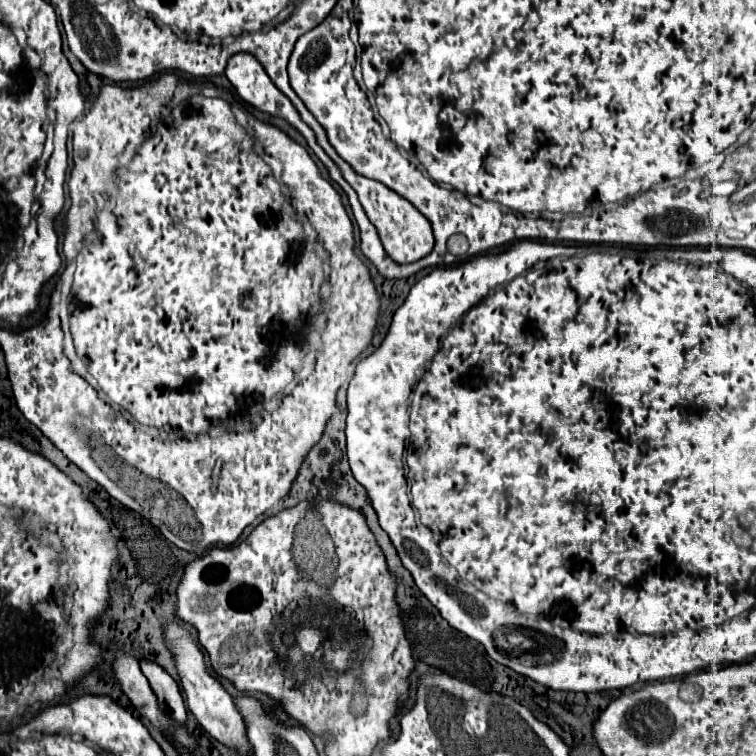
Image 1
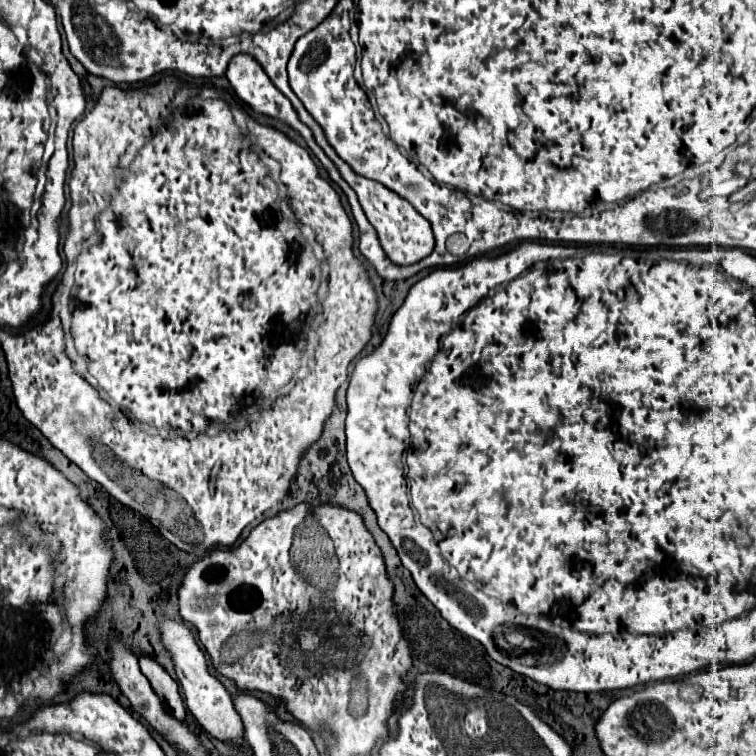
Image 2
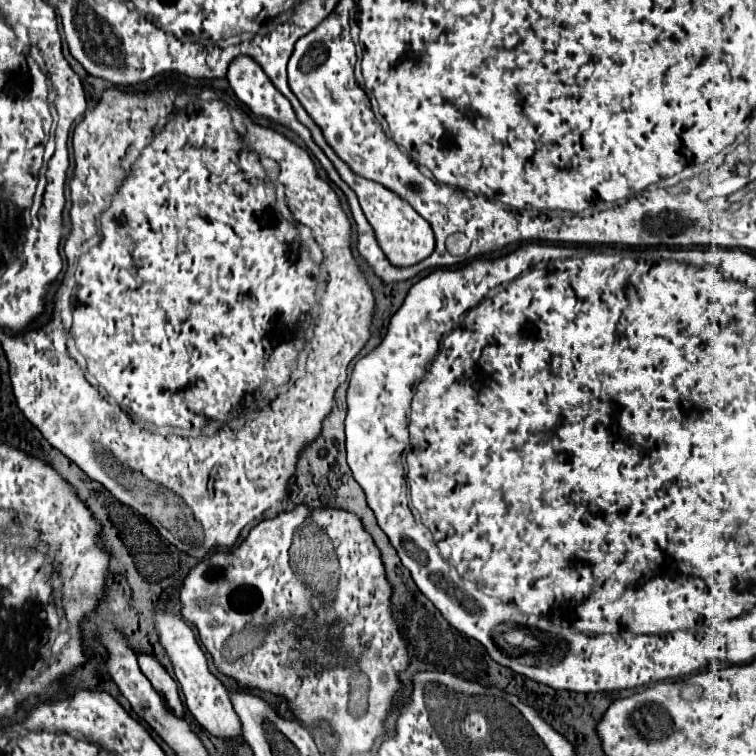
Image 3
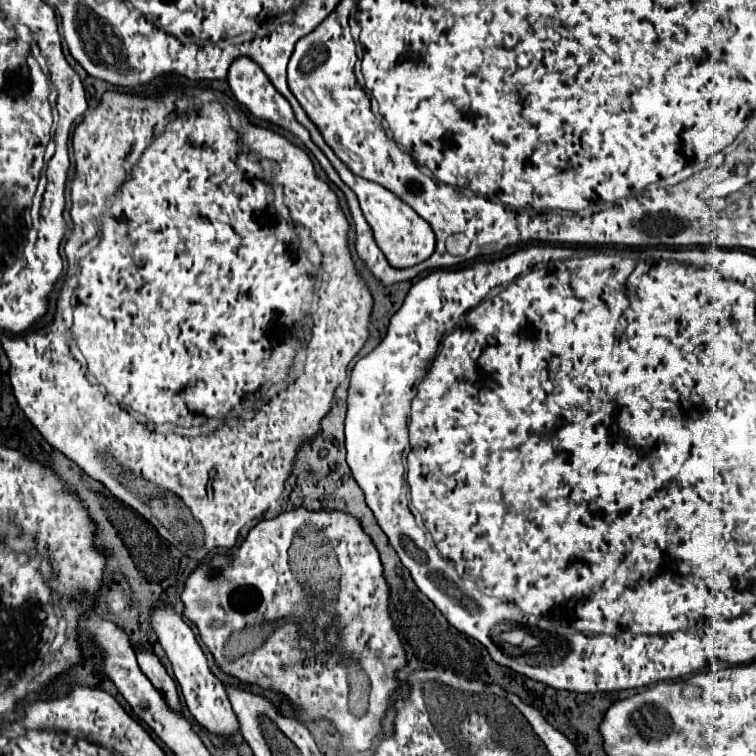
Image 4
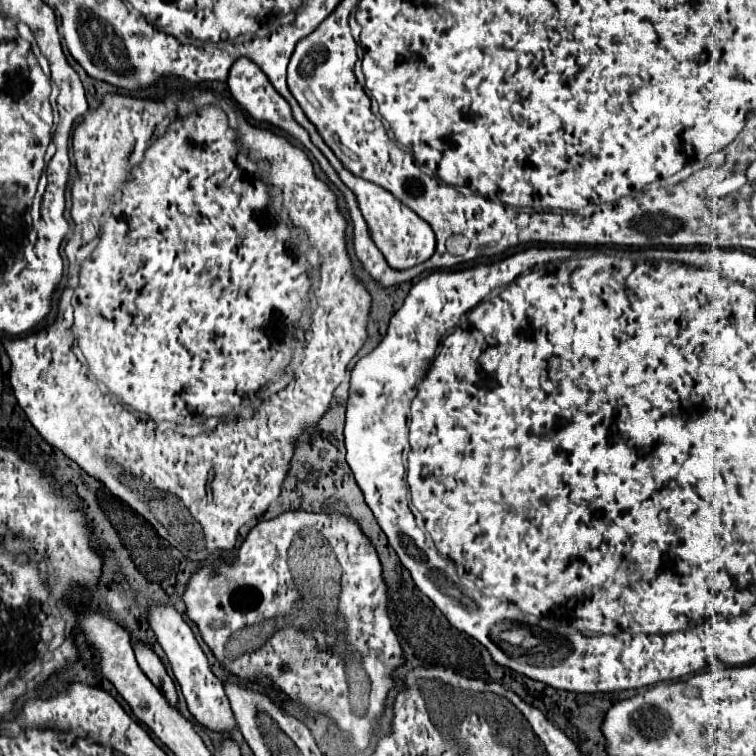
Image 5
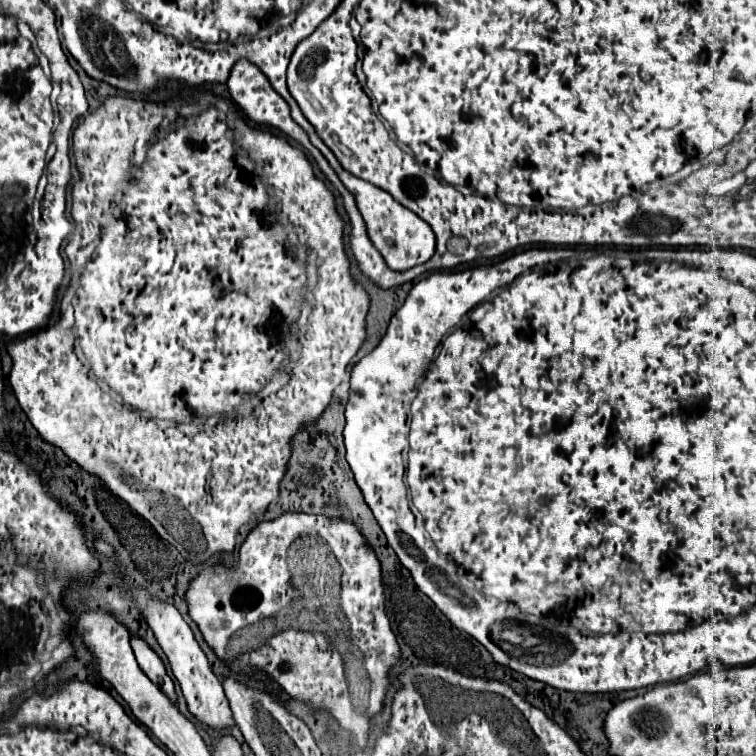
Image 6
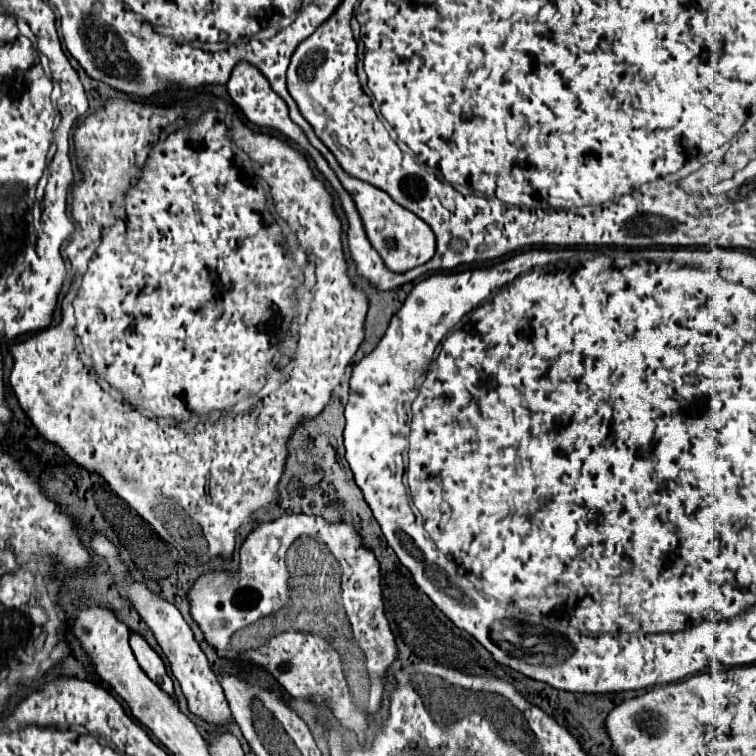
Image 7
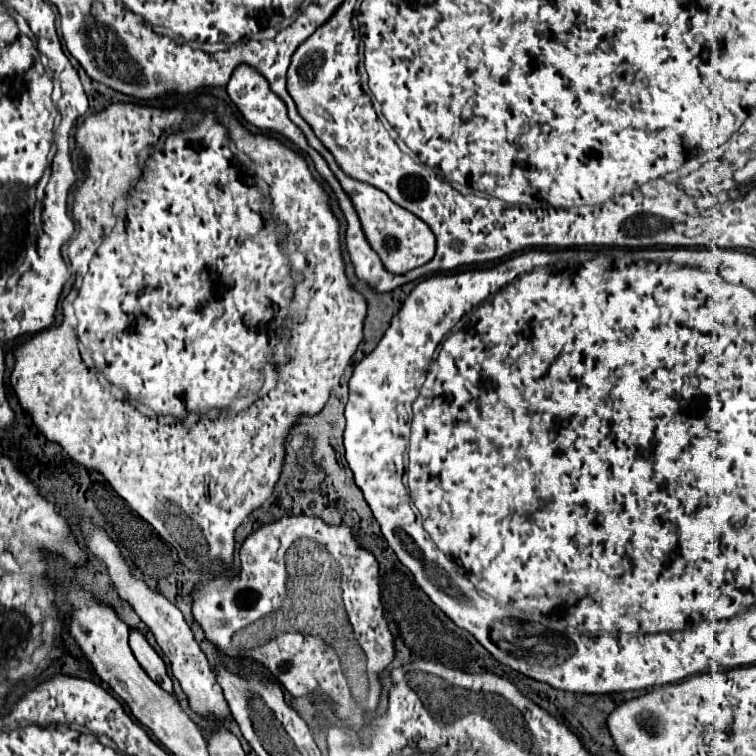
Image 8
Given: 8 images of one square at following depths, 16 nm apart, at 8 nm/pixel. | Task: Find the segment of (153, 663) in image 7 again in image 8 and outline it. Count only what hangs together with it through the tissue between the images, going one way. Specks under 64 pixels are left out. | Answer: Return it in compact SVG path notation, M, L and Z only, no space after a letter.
M130 630L130 648L136 656L136 660L140 662L140 666L146 670L146 674L160 684L164 690L172 692L172 680L166 672L166 664L164 660L156 654L156 650L148 644L146 636L140 630Z

